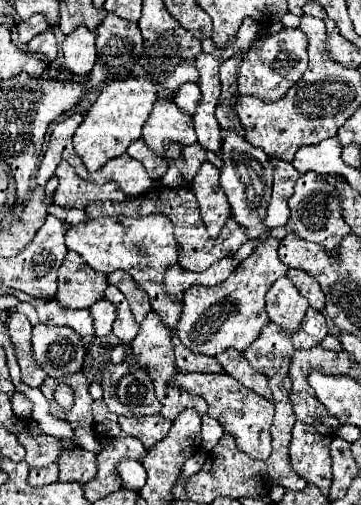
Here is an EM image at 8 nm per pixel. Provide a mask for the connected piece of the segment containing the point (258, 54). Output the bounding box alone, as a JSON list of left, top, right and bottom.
[239,29,307,103]

